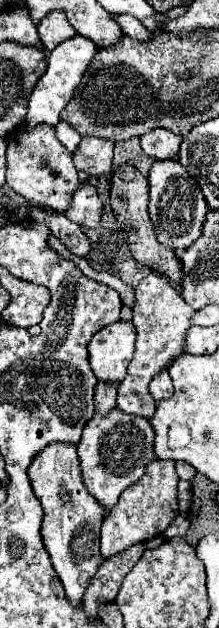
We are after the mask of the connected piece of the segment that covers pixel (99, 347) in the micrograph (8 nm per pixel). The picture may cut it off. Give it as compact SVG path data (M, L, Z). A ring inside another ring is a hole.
M117 321L103 327L89 343L89 363L101 383L121 383L135 351L135 327L131 321Z

